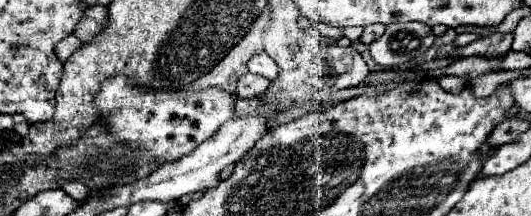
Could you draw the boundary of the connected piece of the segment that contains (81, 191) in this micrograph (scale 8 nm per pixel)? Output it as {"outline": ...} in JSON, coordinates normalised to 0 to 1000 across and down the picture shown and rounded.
{"outline":[[[149,838],[122,847],[119,875],[126,884],[126,903],[134,903],[134,912],[141,912],[141,921],[156,921],[156,912],[164,903],[164,884],[168,884],[168,875],[164,875],[156,847],[149,847]]]}

